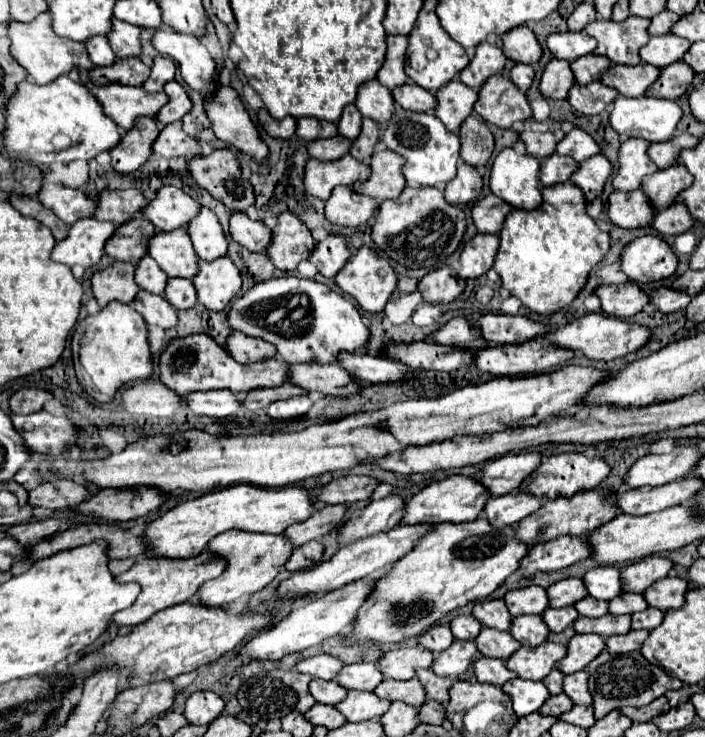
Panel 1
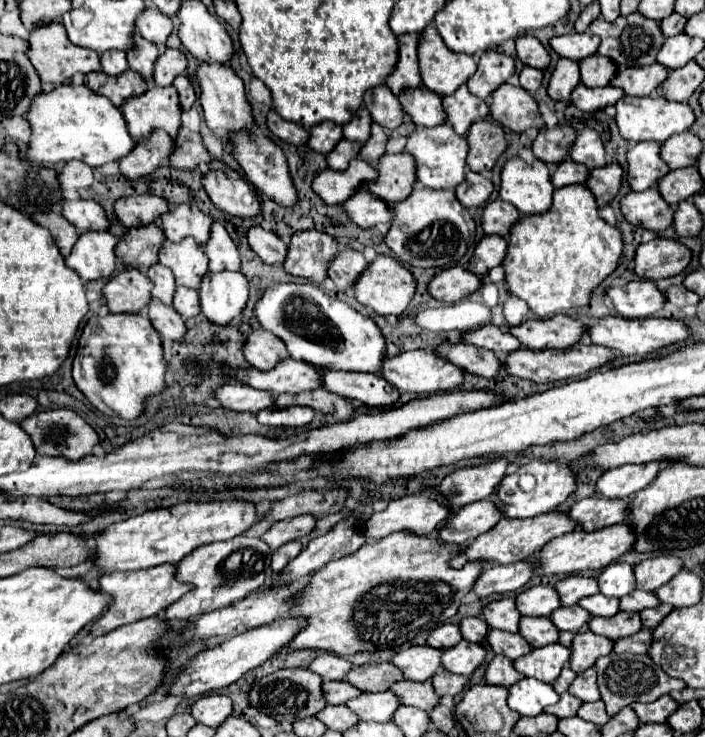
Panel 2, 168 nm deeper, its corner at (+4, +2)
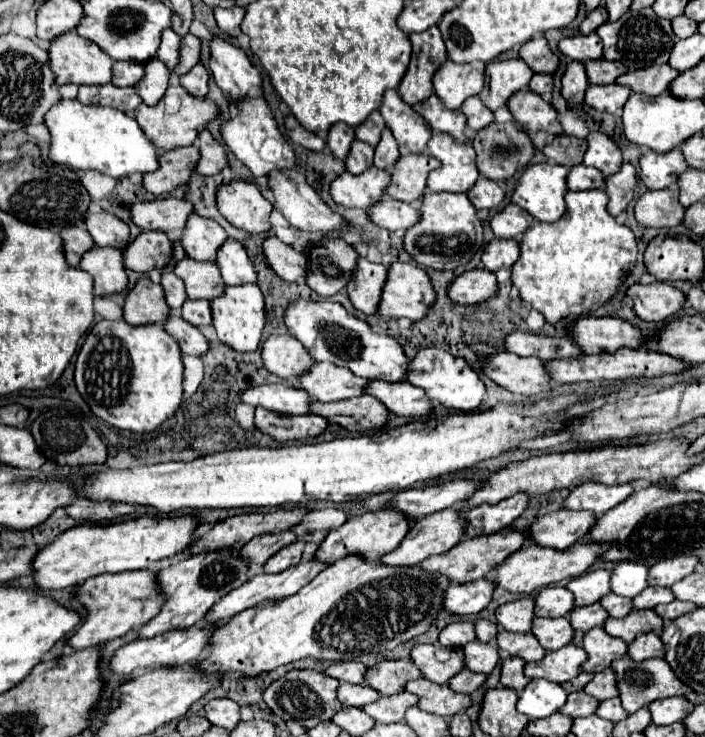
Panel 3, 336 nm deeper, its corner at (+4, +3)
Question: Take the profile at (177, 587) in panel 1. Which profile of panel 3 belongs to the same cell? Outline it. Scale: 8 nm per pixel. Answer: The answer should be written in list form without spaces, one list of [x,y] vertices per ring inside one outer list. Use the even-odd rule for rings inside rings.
[[[133,570],[125,574],[103,574],[89,578],[75,588],[75,598],[81,602],[87,614],[79,630],[67,640],[67,646],[73,650],[99,646],[113,638],[125,636],[133,626],[147,624],[159,612],[163,602],[153,570]]]

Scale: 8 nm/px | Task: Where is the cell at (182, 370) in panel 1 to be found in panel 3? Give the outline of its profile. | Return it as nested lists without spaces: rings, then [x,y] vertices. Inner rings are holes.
[[[317,362],[309,374],[301,376],[301,386],[319,402],[359,398],[367,384],[367,378],[357,378],[351,370],[333,366],[331,362]]]

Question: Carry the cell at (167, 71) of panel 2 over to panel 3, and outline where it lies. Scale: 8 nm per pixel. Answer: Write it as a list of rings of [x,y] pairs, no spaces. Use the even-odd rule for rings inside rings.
[[[187,34],[181,40],[181,66],[177,66],[177,76],[183,76],[189,72],[201,56],[201,40],[195,34]]]

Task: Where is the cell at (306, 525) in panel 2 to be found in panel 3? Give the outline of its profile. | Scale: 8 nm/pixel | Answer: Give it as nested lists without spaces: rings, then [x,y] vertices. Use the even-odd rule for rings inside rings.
[[[285,530],[281,534],[263,534],[253,538],[253,542],[249,542],[243,550],[241,550],[241,558],[251,566],[251,564],[265,564],[275,552],[279,552],[283,546],[291,544],[293,540],[297,540],[297,536],[293,534],[293,530]]]

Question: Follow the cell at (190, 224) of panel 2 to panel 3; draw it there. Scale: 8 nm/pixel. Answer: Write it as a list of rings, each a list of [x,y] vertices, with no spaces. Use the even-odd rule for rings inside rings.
[[[193,214],[189,226],[183,230],[183,248],[189,258],[199,262],[215,262],[217,250],[227,240],[225,230],[215,222]]]

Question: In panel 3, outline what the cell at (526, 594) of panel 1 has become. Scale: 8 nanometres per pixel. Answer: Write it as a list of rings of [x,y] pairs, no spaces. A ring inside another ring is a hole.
[[[547,586],[537,594],[535,614],[543,618],[567,616],[575,608],[575,596],[563,586]]]

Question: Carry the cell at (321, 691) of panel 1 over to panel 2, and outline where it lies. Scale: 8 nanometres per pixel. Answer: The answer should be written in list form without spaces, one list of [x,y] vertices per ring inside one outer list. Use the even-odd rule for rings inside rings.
[[[323,681],[323,695],[325,695],[327,703],[343,705],[349,699],[357,697],[359,691],[347,681]]]

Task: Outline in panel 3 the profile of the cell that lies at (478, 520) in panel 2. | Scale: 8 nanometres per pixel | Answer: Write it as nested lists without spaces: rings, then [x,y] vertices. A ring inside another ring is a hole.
[[[451,508],[429,514],[417,522],[413,522],[409,528],[409,534],[403,538],[403,542],[393,552],[381,556],[379,562],[385,566],[415,566],[417,562],[423,562],[425,558],[441,554],[441,552],[449,550],[451,546],[455,546],[461,540],[461,526],[465,526],[465,518]]]

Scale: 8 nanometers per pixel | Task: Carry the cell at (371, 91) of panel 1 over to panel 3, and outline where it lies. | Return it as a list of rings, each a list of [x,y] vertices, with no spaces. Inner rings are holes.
[[[397,90],[385,92],[385,102],[381,104],[381,114],[387,122],[387,128],[391,128],[395,140],[399,144],[405,144],[411,152],[423,152],[429,138],[431,128],[423,120],[421,114],[417,114],[409,104],[405,104]]]

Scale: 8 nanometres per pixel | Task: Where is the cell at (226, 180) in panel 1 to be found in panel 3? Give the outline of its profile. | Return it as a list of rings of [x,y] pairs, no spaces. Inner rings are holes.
[[[235,180],[221,186],[217,192],[217,206],[231,226],[249,234],[263,234],[271,228],[269,216],[273,204],[251,182]]]

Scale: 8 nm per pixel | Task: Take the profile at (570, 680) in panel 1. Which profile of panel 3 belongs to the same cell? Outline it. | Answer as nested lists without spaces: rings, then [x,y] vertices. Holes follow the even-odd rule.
[[[613,668],[595,674],[595,678],[585,686],[585,692],[595,696],[599,702],[615,698],[619,694],[619,690],[617,690],[617,680],[615,680]]]

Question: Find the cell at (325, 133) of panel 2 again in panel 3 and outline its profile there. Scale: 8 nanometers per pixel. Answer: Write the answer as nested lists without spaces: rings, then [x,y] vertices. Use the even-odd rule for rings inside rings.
[[[337,124],[327,134],[327,148],[333,152],[335,158],[345,160],[349,150],[351,150],[351,142],[353,140],[355,140],[355,130],[351,126]]]

